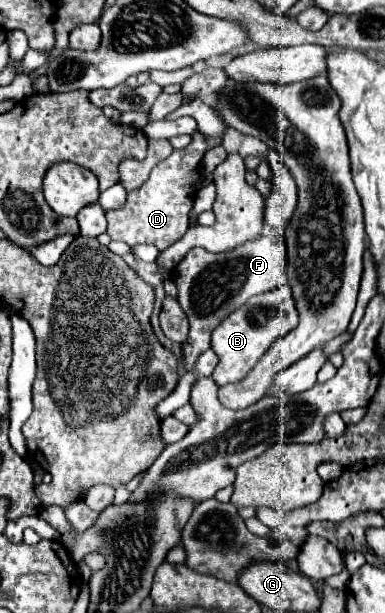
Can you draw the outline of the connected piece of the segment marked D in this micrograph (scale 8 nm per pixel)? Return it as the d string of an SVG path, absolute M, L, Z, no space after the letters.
M201 131L193 133L191 143L185 149L173 151L167 159L157 163L145 181L145 185L127 195L127 203L123 209L107 211L107 233L115 241L125 241L129 247L139 243L151 243L165 251L177 239L181 239L189 227L189 211L193 207L193 199L197 193L197 181L201 179L201 161L207 145L207 135Z

